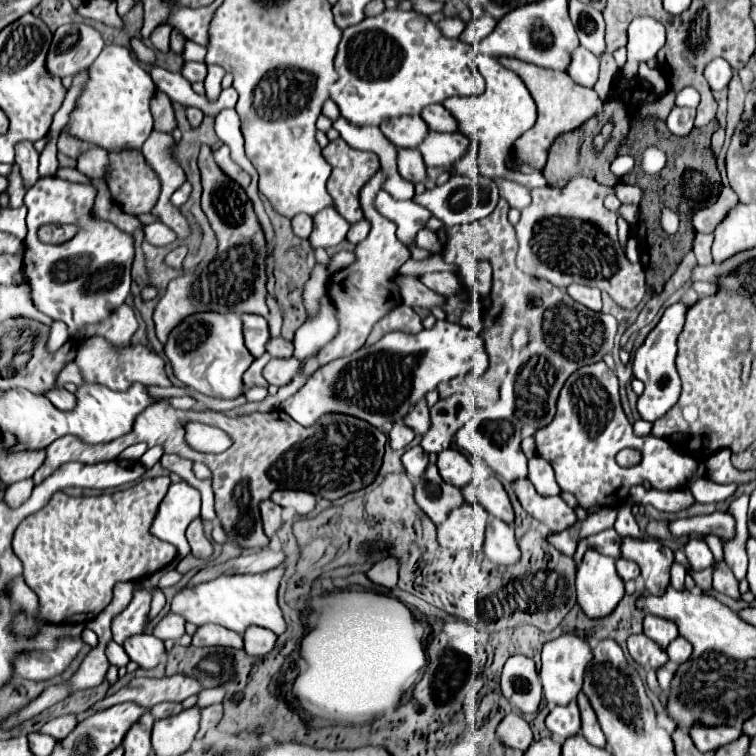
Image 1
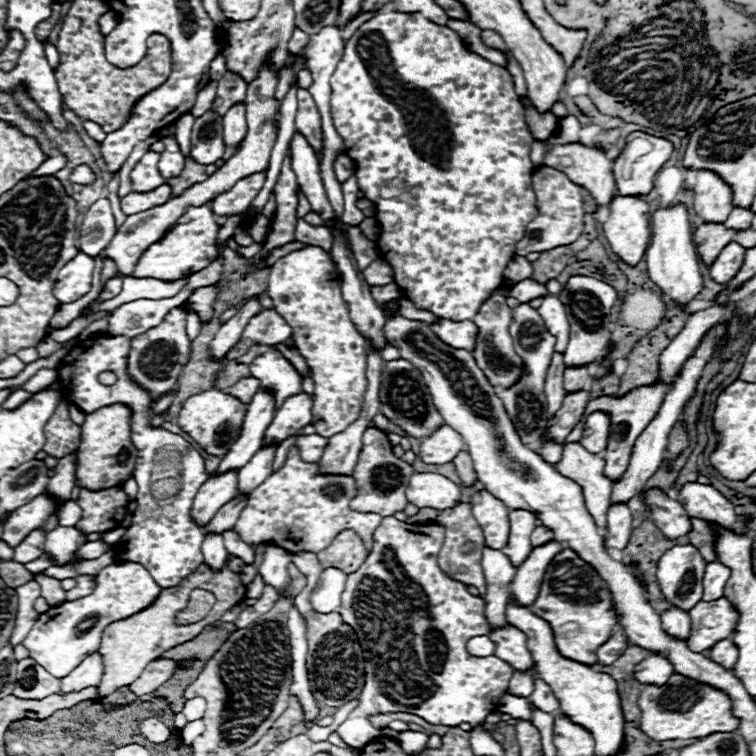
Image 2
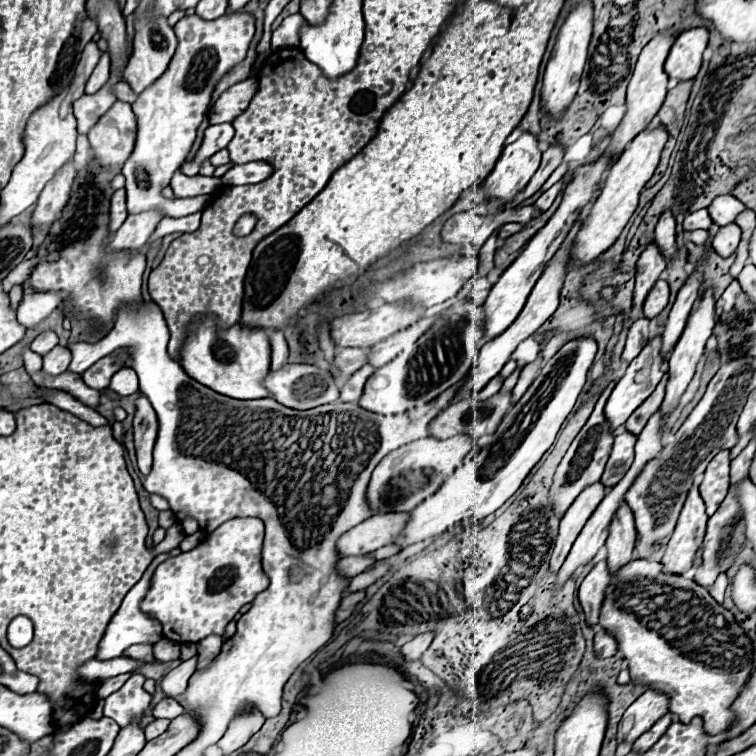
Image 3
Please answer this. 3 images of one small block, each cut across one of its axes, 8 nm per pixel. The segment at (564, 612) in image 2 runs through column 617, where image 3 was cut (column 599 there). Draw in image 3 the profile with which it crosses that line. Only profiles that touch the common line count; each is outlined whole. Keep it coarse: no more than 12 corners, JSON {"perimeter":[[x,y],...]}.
{"perimeter":[[660,562],[610,578],[598,624],[632,682],[710,736],[754,646]]}

